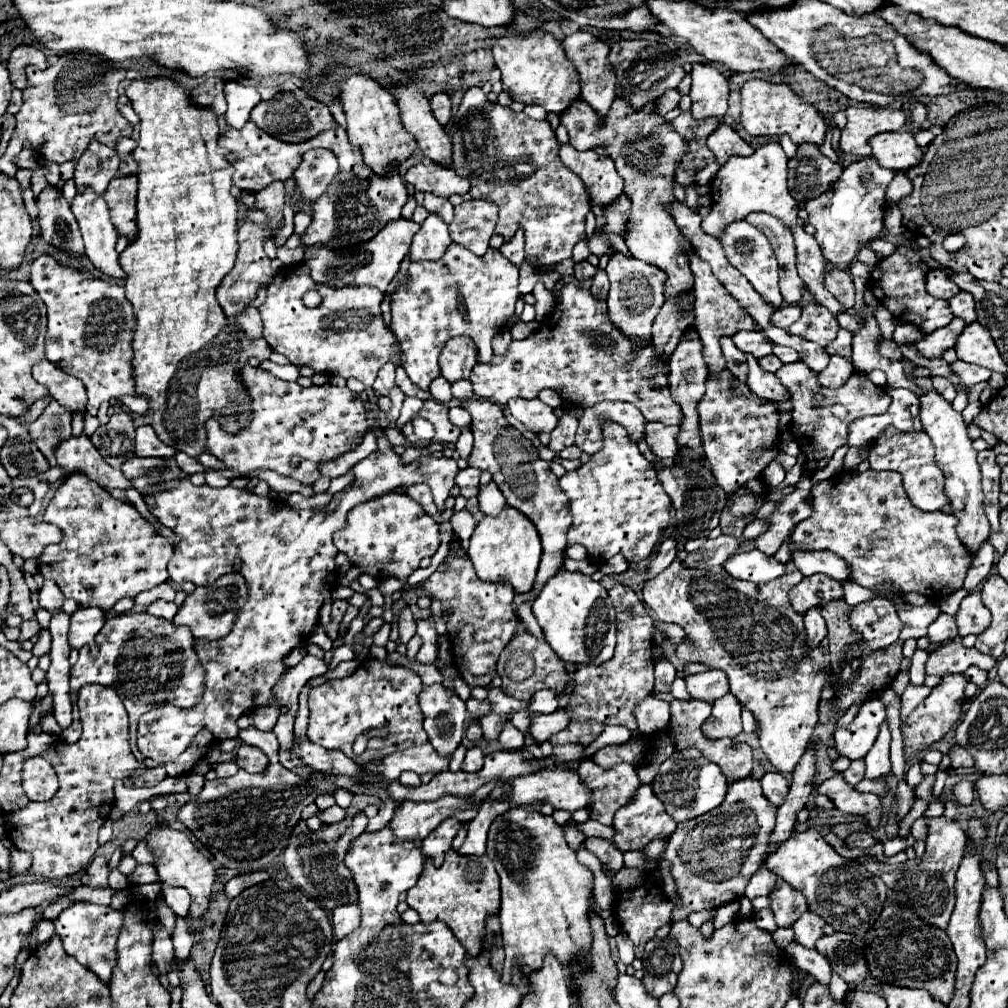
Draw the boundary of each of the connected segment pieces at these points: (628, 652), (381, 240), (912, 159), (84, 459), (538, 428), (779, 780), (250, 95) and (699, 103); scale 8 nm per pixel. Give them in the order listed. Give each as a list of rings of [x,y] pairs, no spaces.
[[[615,585],[609,591],[617,613],[617,649],[613,659],[601,663],[599,667],[593,665],[577,665],[573,673],[575,689],[571,693],[571,703],[567,707],[573,713],[573,719],[567,729],[553,735],[549,741],[551,745],[565,745],[565,743],[581,743],[583,747],[591,745],[601,733],[605,725],[623,725],[627,729],[635,729],[635,705],[653,693],[653,619],[649,617],[643,601],[633,593],[627,585]]]
[[[399,219],[389,225],[385,225],[369,243],[345,249],[345,251],[333,251],[329,247],[313,247],[305,249],[305,261],[307,267],[311,269],[311,275],[317,283],[333,285],[333,287],[343,287],[343,285],[371,285],[381,291],[387,291],[387,285],[393,281],[393,277],[399,271],[401,261],[407,257],[411,239],[417,233],[421,225],[415,221]]]
[[[907,131],[875,135],[869,145],[873,149],[873,159],[891,171],[907,171],[909,167],[915,167],[923,157],[923,151],[915,143],[913,133]]]
[[[87,435],[71,437],[69,441],[63,441],[55,449],[55,455],[57,455],[57,465],[69,471],[81,469],[89,479],[93,479],[105,489],[111,489],[111,487],[131,489],[133,487],[129,479],[125,479],[121,469],[113,469],[109,467],[109,463],[105,463],[105,459],[101,459],[99,451],[93,447]]]
[[[511,399],[507,403],[511,415],[521,421],[531,433],[551,433],[557,427],[557,417],[549,405],[539,399]]]
[[[777,771],[765,773],[765,775],[761,777],[761,785],[763,785],[763,795],[765,795],[775,807],[779,807],[779,805],[785,801],[785,795],[787,795],[787,791],[789,791],[789,785],[787,785],[787,779],[785,779],[781,773],[777,773]]]
[[[243,81],[225,83],[225,99],[229,105],[229,109],[225,113],[225,121],[233,129],[245,127],[245,123],[249,121],[249,113],[261,101],[257,87],[243,85]]]
[[[701,63],[693,65],[691,77],[693,77],[691,85],[693,119],[723,117],[727,113],[727,95],[729,95],[727,79],[713,65]]]

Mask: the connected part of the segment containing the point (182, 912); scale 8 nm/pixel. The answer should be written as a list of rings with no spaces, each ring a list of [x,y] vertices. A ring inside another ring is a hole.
[[[163,885],[161,893],[163,893],[165,903],[173,909],[175,915],[179,915],[179,917],[185,917],[187,915],[187,911],[189,911],[189,893],[183,887]]]

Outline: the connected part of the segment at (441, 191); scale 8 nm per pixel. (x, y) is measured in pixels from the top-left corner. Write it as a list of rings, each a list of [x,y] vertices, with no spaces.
[[[419,163],[411,167],[405,179],[423,193],[433,193],[441,197],[465,195],[469,191],[469,179],[459,177],[453,169],[435,165],[435,163]]]

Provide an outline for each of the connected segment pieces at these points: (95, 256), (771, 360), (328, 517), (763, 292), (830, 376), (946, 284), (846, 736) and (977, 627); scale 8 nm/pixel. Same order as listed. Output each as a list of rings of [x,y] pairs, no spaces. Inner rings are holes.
[[[85,189],[83,193],[77,193],[73,205],[71,205],[75,217],[77,217],[77,223],[79,223],[79,229],[83,233],[83,239],[85,239],[85,251],[87,251],[87,257],[89,261],[93,263],[95,269],[99,269],[101,273],[109,275],[109,277],[115,277],[115,279],[125,279],[125,271],[121,269],[119,265],[119,255],[115,251],[115,243],[117,243],[117,231],[113,229],[111,225],[111,219],[109,219],[109,207],[105,203],[105,199],[101,195],[97,195],[93,189]]]
[[[775,355],[761,357],[761,359],[759,359],[759,365],[761,365],[761,369],[763,369],[763,371],[769,371],[769,373],[775,373],[775,371],[779,371],[779,369],[783,367],[783,363],[781,363]]]
[[[385,435],[377,439],[377,445],[379,449],[375,453],[355,465],[355,483],[337,493],[327,511],[297,513],[279,499],[259,497],[233,485],[215,489],[203,483],[197,487],[189,481],[187,473],[181,473],[177,487],[143,495],[151,515],[177,535],[175,553],[167,567],[175,583],[215,583],[219,575],[233,571],[233,559],[239,557],[243,561],[241,575],[249,587],[249,599],[235,619],[231,633],[217,641],[195,643],[195,651],[205,669],[201,701],[189,709],[163,705],[139,719],[137,747],[143,757],[157,763],[173,761],[187,749],[201,727],[209,729],[217,741],[235,739],[239,735],[237,719],[241,715],[271,705],[273,687],[287,673],[283,659],[293,647],[309,639],[317,625],[325,593],[337,587],[337,549],[331,543],[331,535],[347,525],[347,513],[355,505],[397,487],[425,483],[433,491],[435,505],[441,511],[445,509],[445,499],[459,471],[455,459],[443,455],[421,457],[415,463],[403,465]]]
[[[737,221],[725,229],[725,233],[719,237],[719,241],[725,247],[727,259],[733,263],[733,267],[737,267],[747,277],[747,281],[753,285],[753,289],[757,289],[757,293],[767,303],[773,303],[773,307],[781,307],[783,299],[781,299],[781,291],[779,291],[777,259],[773,255],[773,249],[771,249],[771,243],[767,241],[767,237],[761,235],[761,231],[757,231],[747,221]]]
[[[833,355],[829,365],[819,373],[819,385],[821,387],[841,387],[853,375],[853,371],[855,369],[847,359]]]
[[[933,269],[927,273],[927,291],[929,295],[937,297],[937,299],[951,299],[953,295],[957,295],[961,289],[949,279],[947,271],[943,269]]]
[[[880,699],[867,700],[852,722],[852,730],[835,725],[833,737],[837,753],[847,759],[863,759],[873,747],[885,716],[885,707]]]
[[[971,593],[961,601],[959,613],[955,615],[957,625],[959,625],[959,635],[979,635],[981,631],[985,631],[991,623],[991,615],[989,609],[983,607],[981,603],[981,595],[979,593]]]

